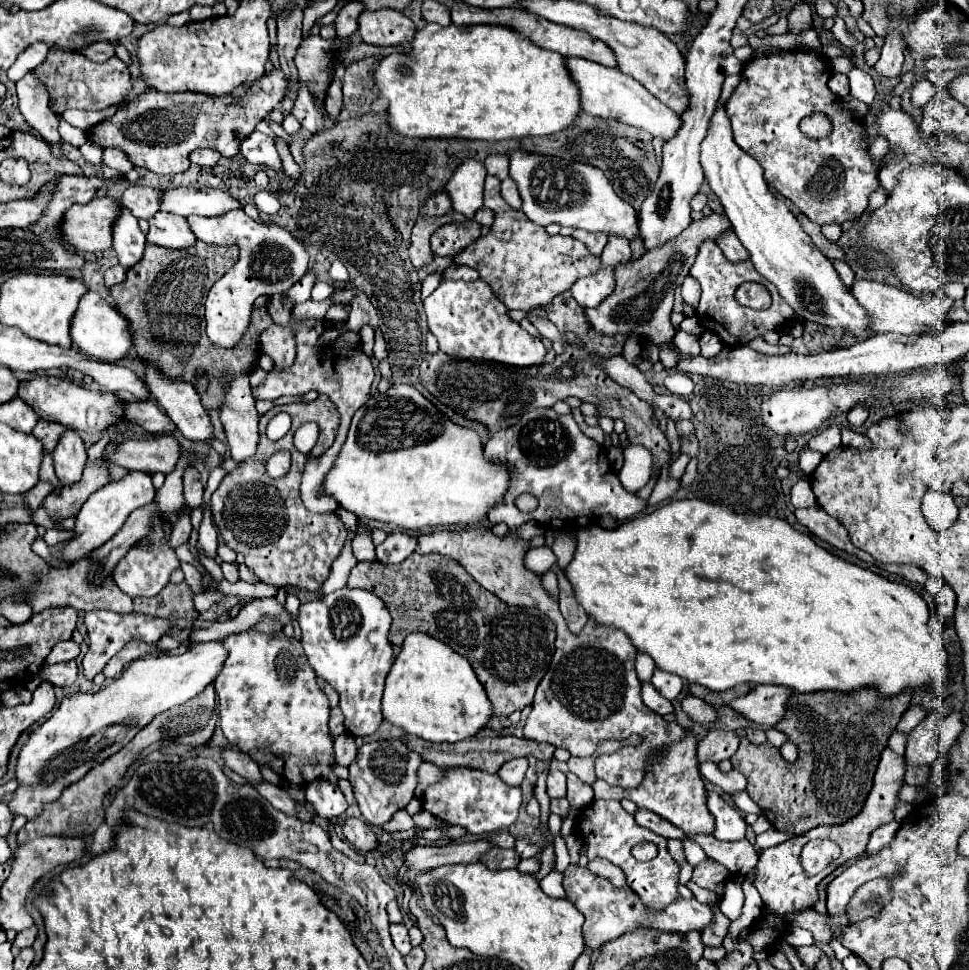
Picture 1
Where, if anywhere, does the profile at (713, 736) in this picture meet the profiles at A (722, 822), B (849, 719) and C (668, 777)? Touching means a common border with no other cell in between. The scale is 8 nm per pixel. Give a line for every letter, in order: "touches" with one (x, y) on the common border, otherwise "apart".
A: apart
B: touches (737, 748)
C: touches (696, 755)

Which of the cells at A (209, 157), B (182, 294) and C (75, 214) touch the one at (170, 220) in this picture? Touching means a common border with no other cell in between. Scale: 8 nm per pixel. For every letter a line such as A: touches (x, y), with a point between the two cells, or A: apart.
A: apart
B: touches (170, 247)
C: apart

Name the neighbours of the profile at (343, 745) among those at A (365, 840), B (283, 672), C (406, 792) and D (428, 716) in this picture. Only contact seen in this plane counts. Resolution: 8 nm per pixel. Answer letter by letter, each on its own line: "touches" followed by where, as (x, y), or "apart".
A: apart
B: touches (333, 751)
C: touches (354, 759)
D: apart

